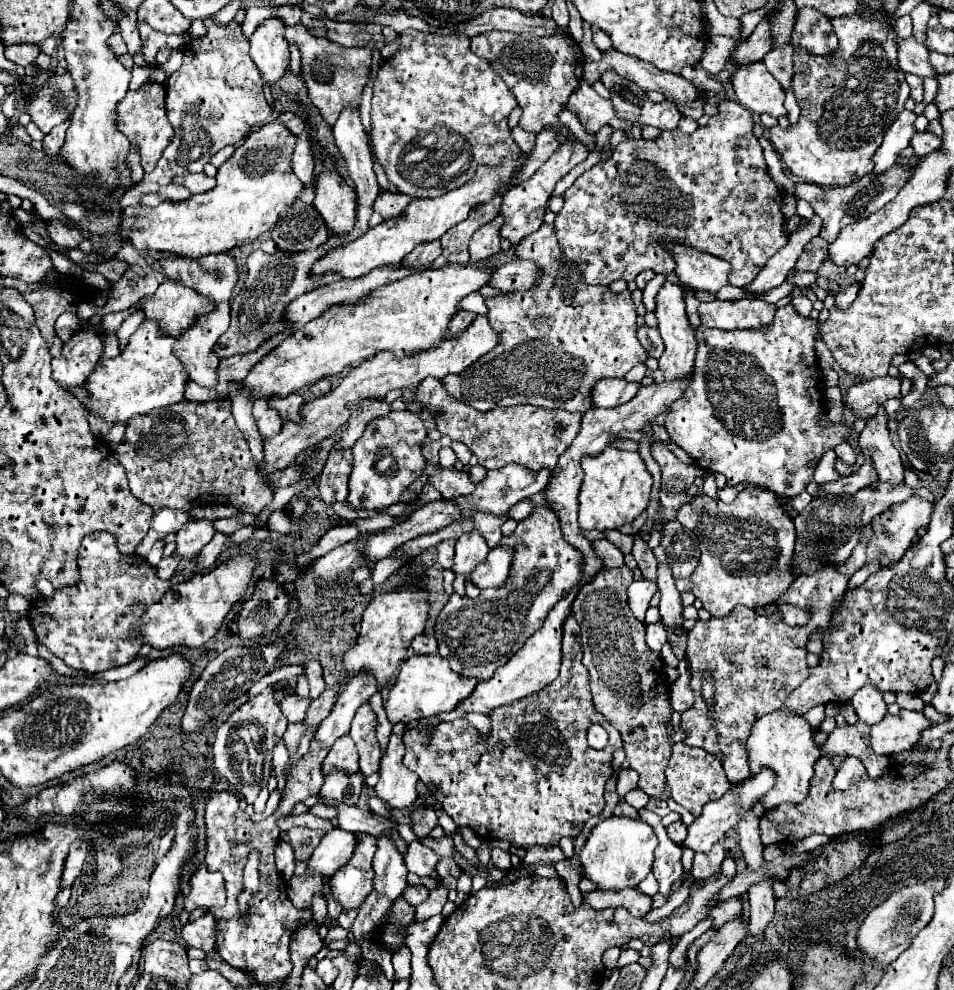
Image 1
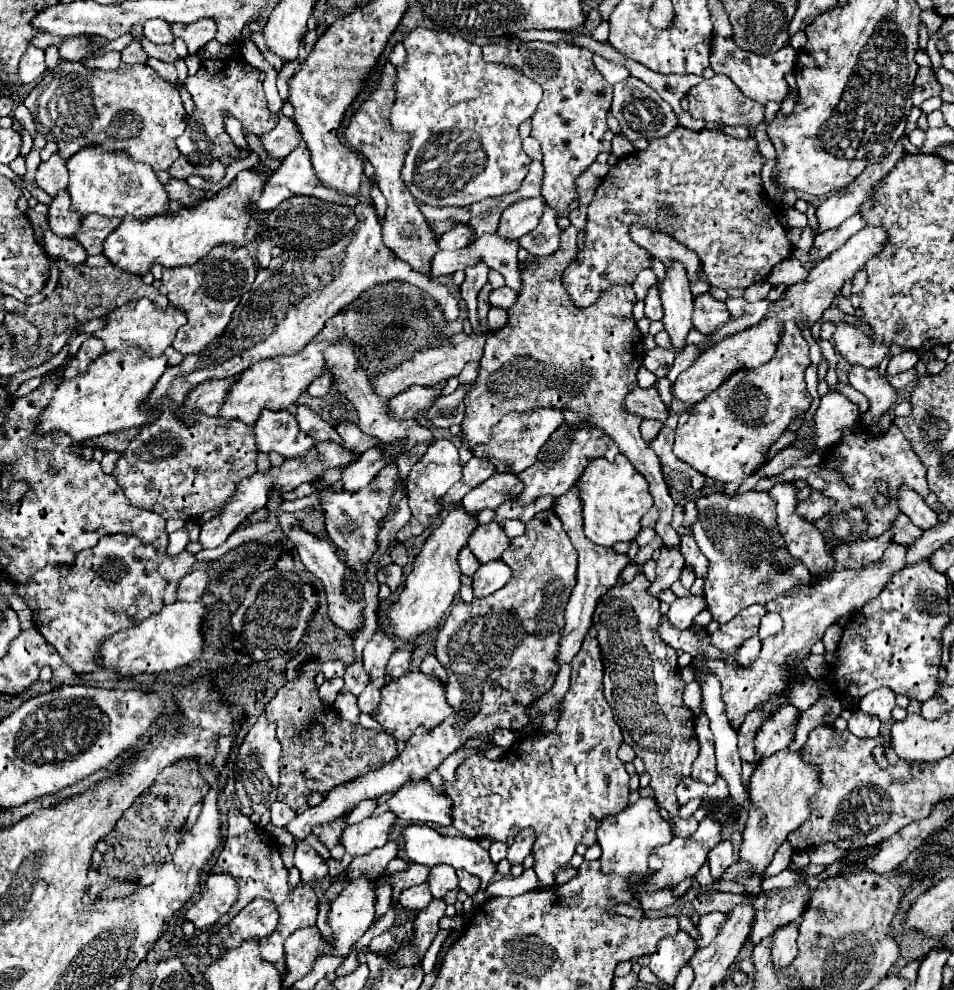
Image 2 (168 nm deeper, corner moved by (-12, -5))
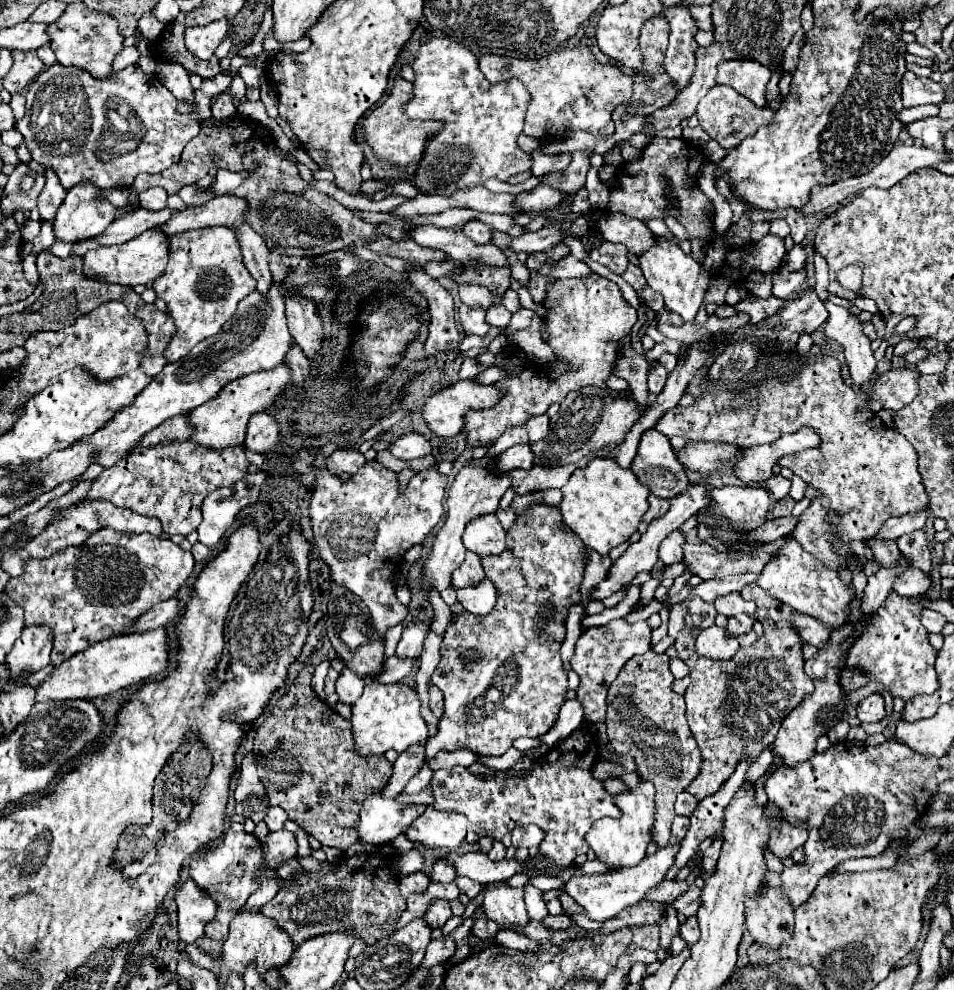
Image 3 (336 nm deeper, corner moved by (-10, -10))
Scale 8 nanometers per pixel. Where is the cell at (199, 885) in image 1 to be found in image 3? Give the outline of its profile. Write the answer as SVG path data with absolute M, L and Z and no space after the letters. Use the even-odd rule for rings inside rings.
M193 879L181 885L175 901L179 913L179 937L185 943L193 943L203 935L205 925L213 921L217 903Z

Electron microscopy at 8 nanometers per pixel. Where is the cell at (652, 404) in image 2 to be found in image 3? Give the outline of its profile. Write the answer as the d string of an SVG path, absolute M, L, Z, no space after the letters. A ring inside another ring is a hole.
M813 347L809 357L799 361L801 371L797 375L785 375L783 379L769 379L759 383L759 387L753 387L745 393L737 391L725 391L721 387L707 391L703 397L695 401L693 407L675 407L663 413L663 417L657 421L655 429L663 433L665 437L685 437L693 441L727 441L735 443L739 447L753 447L771 443L777 437L785 433L795 433L795 429L801 429L803 425L813 427L821 435L821 445L817 449L807 449L803 453L795 453L791 457L783 457L779 461L781 467L789 467L795 475L799 475L807 485L821 491L821 497L812 500L810 506L799 515L799 525L791 533L807 553L823 561L833 571L863 571L863 561L859 555L849 553L841 555L835 553L831 547L831 539L837 537L845 545L851 545L853 541L867 543L871 537L877 535L877 531L883 527L883 523L891 517L901 517L907 513L919 513L925 511L929 505L929 495L923 487L919 469L917 469L917 451L901 437L895 429L885 427L881 419L875 417L867 409L869 399L877 399L883 408L899 411L917 397L917 379L919 375L913 369L891 369L889 373L881 375L873 387L871 397L865 397L863 393L853 393L851 387L847 387L839 375L839 359L833 357L829 351ZM829 513L839 515L839 523L829 523Z

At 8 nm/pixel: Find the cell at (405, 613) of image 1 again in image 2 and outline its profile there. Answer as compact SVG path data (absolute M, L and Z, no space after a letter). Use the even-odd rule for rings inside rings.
M455 502L453 508L447 512L443 522L431 532L427 542L423 544L421 552L417 554L413 562L413 570L405 580L405 588L399 594L397 604L393 604L387 610L387 616L393 624L395 636L413 642L417 636L421 636L425 630L437 628L439 620L443 618L445 610L451 606L455 594L459 592L459 564L457 564L457 554L461 548L467 544L469 534L477 528L477 514L471 514L463 508L461 502ZM429 600L429 602L425 602Z

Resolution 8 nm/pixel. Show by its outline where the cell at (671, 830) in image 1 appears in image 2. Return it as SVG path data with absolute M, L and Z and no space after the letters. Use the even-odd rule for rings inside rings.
M675 816L675 836L691 836L695 830L697 830L697 820L691 816L691 818L679 818Z

